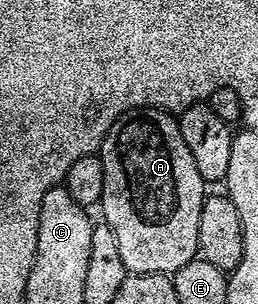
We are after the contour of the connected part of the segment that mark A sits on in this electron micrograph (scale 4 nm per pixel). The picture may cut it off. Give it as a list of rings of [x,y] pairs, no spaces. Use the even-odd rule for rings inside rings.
[[[146,106],[142,110],[127,110],[125,114],[121,114],[118,120],[114,120],[114,124],[110,124],[110,132],[106,132],[106,136],[102,140],[102,144],[99,148],[99,156],[102,160],[102,196],[98,203],[98,210],[104,213],[102,218],[103,225],[108,226],[114,232],[115,238],[118,239],[118,252],[122,256],[122,264],[126,264],[129,274],[167,274],[169,276],[176,273],[178,268],[182,268],[188,262],[191,262],[193,258],[197,257],[200,245],[198,244],[198,220],[202,220],[202,204],[206,197],[206,183],[204,177],[198,172],[198,167],[194,165],[194,156],[190,156],[190,148],[186,148],[186,140],[182,140],[182,132],[180,131],[179,121],[167,110],[155,110],[153,106]]]

